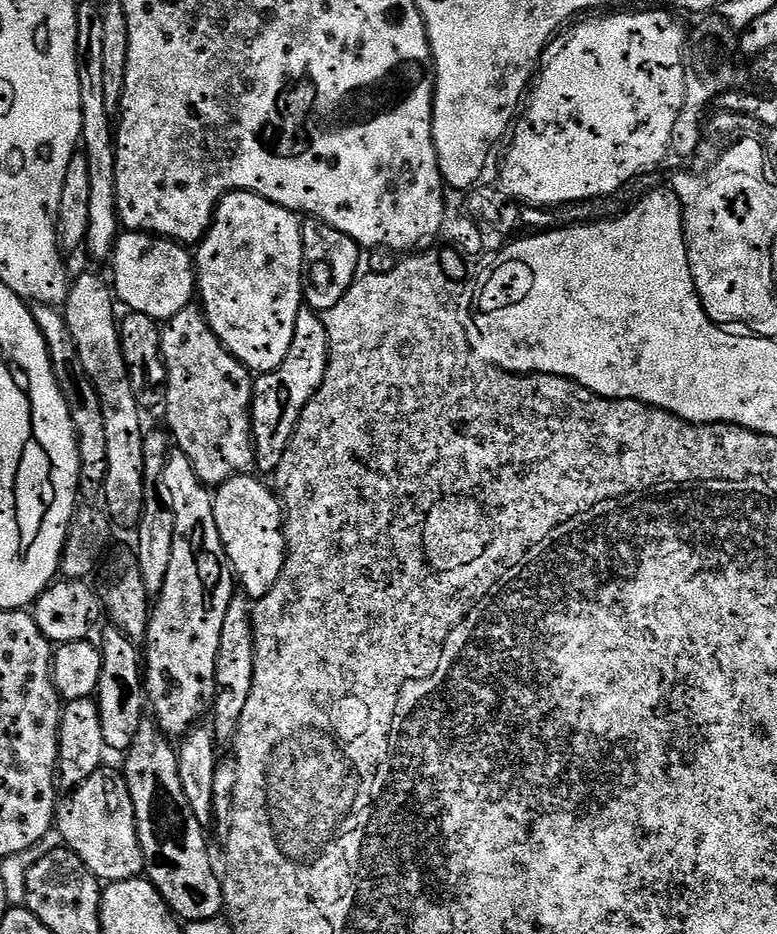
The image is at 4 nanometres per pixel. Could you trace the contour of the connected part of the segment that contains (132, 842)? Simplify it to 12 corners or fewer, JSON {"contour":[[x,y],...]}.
{"contour":[[119,771],[71,793],[58,831],[101,882],[145,871]]}

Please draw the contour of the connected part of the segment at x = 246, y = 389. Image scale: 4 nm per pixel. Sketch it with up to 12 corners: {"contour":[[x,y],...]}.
{"contour":[[203,311],[163,325],[162,412],[205,486],[255,465],[253,373]]}

